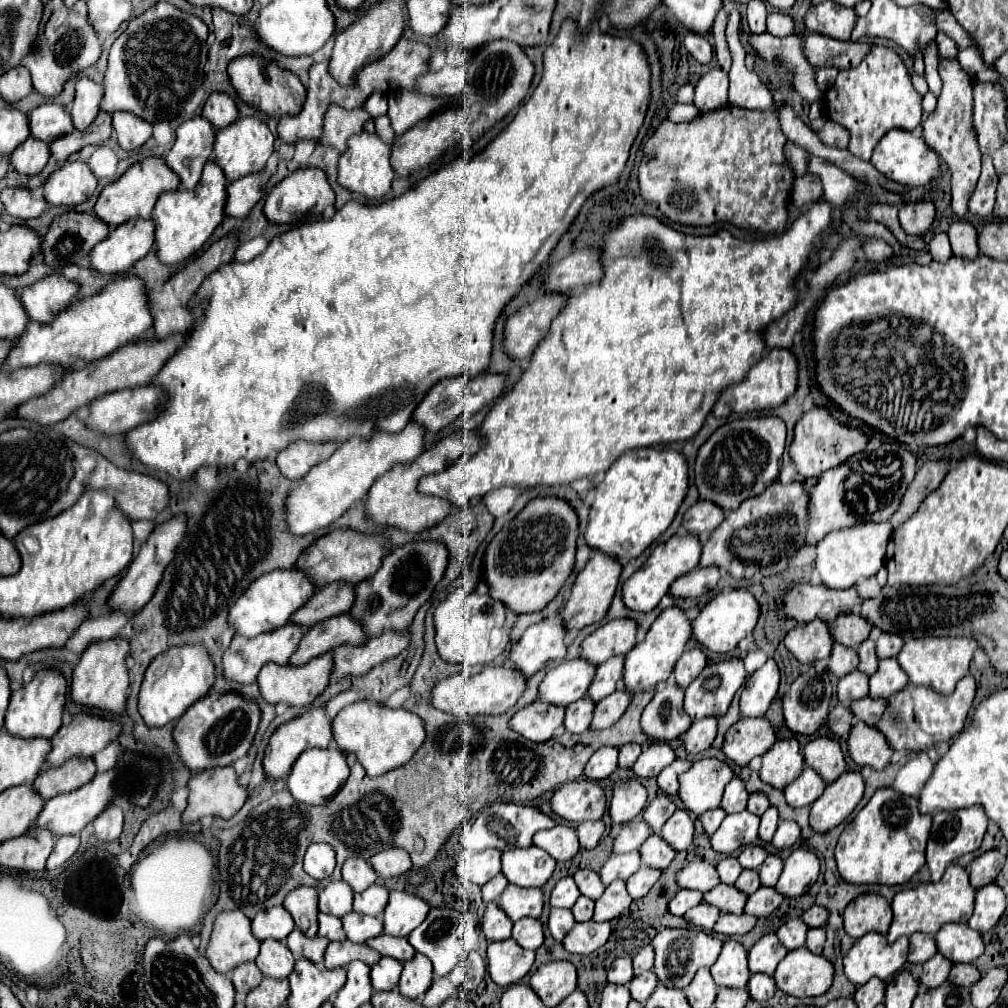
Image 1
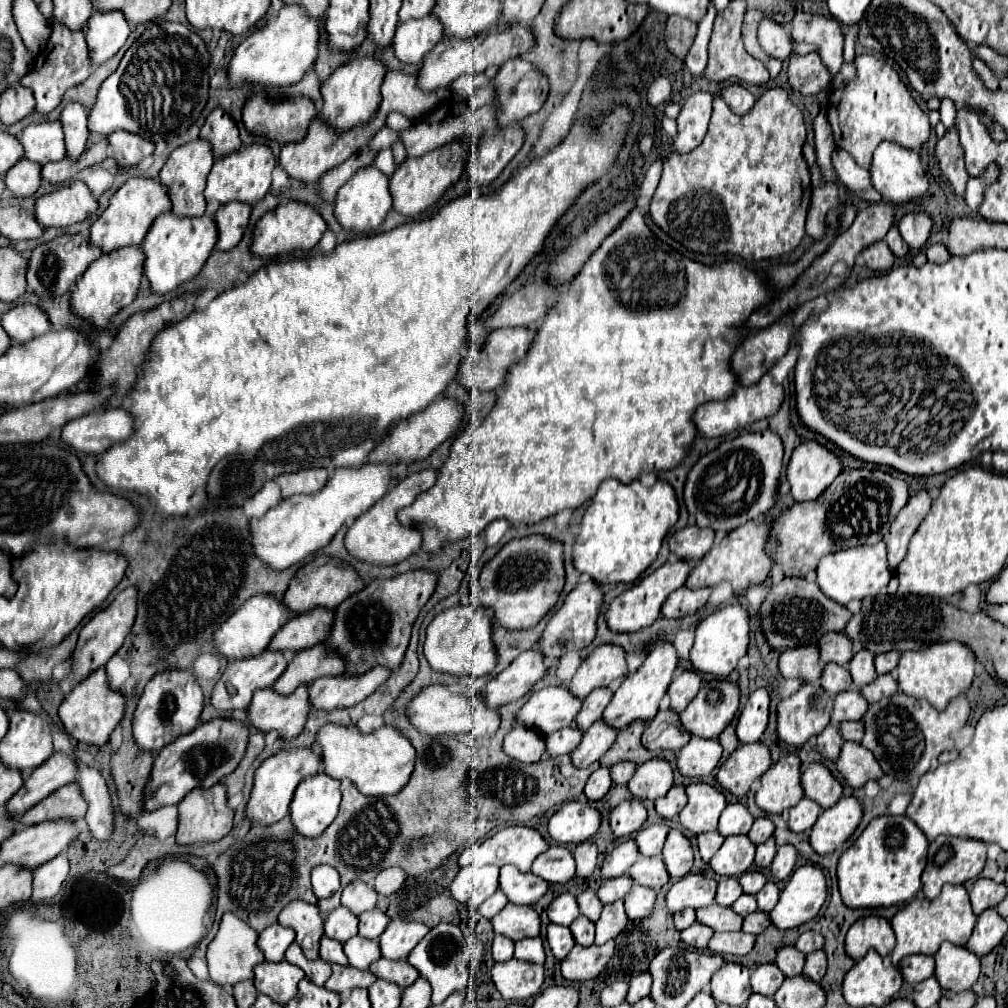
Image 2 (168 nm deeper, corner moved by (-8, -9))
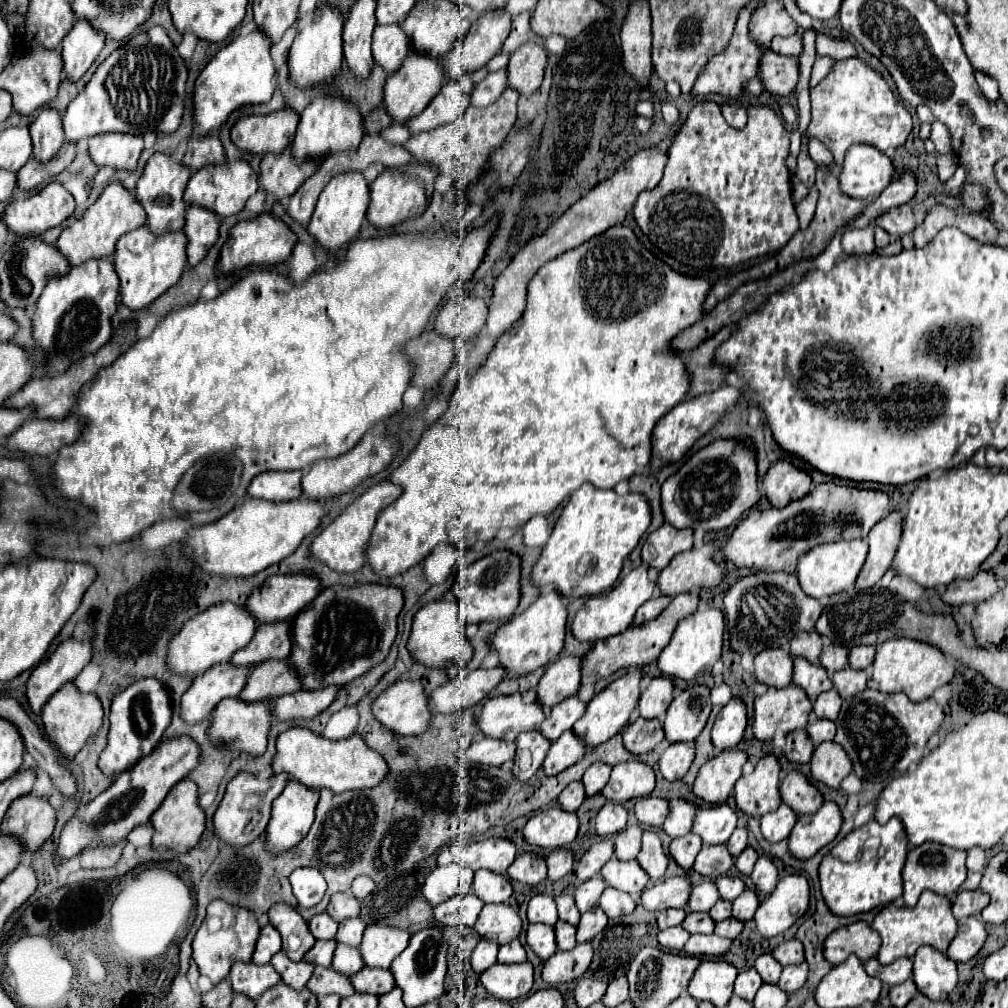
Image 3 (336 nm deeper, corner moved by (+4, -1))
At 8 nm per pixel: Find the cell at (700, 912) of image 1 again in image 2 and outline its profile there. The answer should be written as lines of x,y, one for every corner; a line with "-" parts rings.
694,923
690,929
686,929
686,931
682,931
680,933
680,939
688,945
688,947
694,947
694,949
704,949
706,947
706,943
710,941
710,937
712,937
712,933
714,931
710,931
710,927
706,927
706,925
702,925
702,923

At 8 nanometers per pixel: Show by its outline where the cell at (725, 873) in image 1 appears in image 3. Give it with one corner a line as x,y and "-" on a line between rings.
704,881
692,889
688,907
690,911
710,911
710,907
718,901
718,887
714,881

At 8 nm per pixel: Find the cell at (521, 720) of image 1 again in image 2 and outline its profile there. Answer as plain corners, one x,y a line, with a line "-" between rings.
514,727
502,745
504,753
522,763
538,763
546,757
542,751
542,735
534,735
534,731
522,731
522,727

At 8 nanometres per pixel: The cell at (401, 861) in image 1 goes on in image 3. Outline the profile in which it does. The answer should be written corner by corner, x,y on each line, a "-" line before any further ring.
360,875
352,883
352,895
358,899
364,899
366,895
370,895
372,889
374,889
374,881
368,875

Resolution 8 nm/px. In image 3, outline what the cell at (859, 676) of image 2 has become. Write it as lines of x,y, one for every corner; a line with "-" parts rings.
826,647
824,649
824,653
822,653
822,657
820,657
820,663
830,671
830,673
834,673
834,671
840,671
840,669
844,669
848,663
846,663
846,655
848,655
848,649
846,647

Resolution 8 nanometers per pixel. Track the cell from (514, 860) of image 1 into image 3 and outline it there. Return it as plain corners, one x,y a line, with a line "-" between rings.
476,871
472,891
484,901
484,903
504,903
512,895
512,883
508,877
494,873
494,871

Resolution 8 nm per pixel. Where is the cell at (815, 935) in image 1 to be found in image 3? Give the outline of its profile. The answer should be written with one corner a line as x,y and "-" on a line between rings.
804,961
804,963
798,963
794,967
784,967
778,985
784,991
794,993
794,991
798,991
806,983
806,979
808,979
808,967
806,967
806,961

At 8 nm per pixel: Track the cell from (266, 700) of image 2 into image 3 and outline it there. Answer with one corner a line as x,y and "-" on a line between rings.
238,697
222,699
222,703
218,703
212,717
212,727
208,731
210,739
238,753
262,755
266,751
268,733
272,727
272,717
274,717
272,705
274,703
238,703

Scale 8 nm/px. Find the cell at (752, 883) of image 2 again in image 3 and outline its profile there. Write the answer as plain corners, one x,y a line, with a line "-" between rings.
732,875
718,877
716,885
718,885
718,891
720,891
720,897
728,899
728,901
734,901
744,891
744,881
740,877
732,877

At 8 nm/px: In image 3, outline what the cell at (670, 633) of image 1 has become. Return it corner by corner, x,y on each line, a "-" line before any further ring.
634,669
622,677
618,677
616,681
612,681
604,691
600,691
598,695
594,695
594,699
588,703
586,713
574,723
574,731
578,735
582,735
586,739
588,745
600,745
604,741
608,741
610,737
614,737
614,733
618,733
630,719
630,713
634,711
634,707
638,705
638,695
640,695
640,679
642,673
640,669

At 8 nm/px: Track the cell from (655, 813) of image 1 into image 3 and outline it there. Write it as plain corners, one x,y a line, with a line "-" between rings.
630,825
614,837
614,855
618,859
636,859
642,843
642,827

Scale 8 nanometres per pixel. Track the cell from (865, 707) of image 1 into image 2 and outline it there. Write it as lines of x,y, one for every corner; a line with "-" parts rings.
844,721
840,723
840,735
844,741
862,741
862,721

